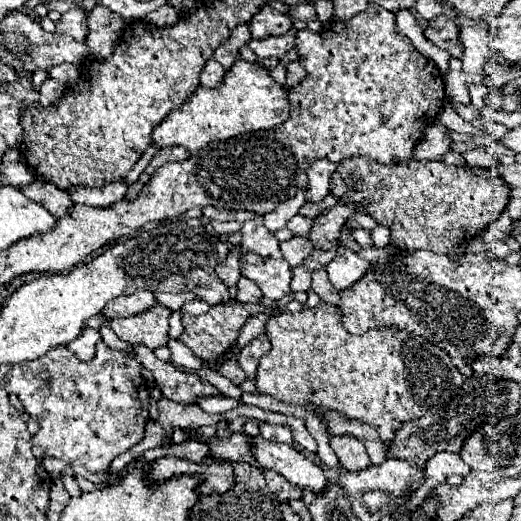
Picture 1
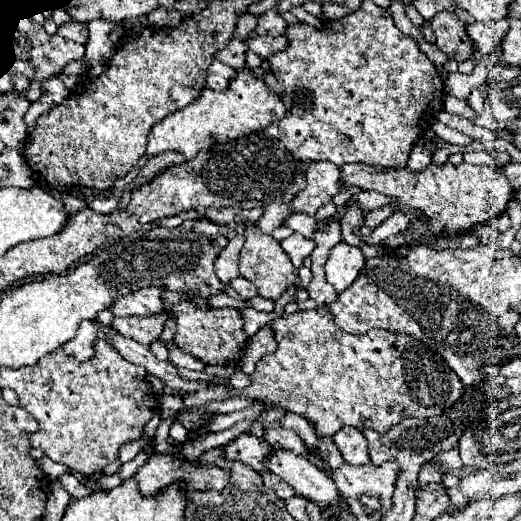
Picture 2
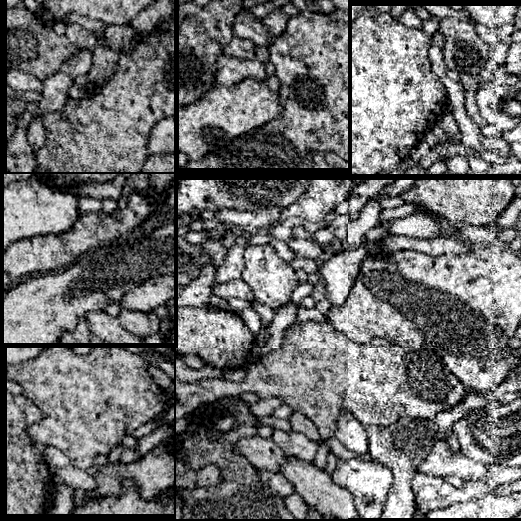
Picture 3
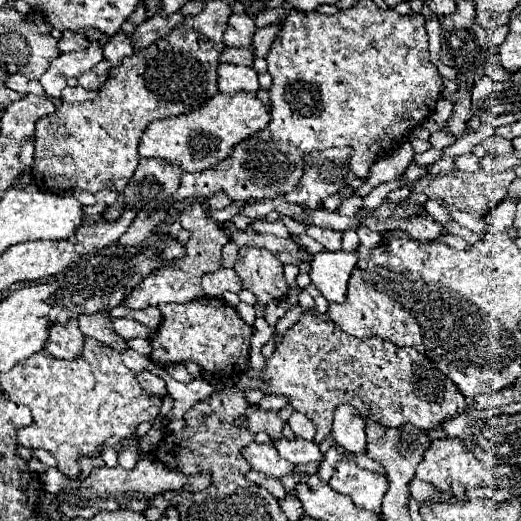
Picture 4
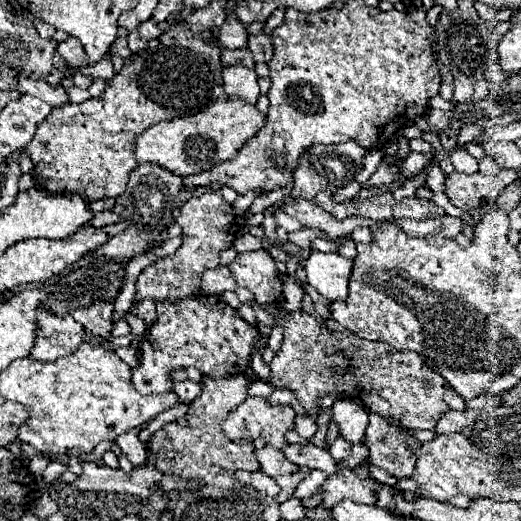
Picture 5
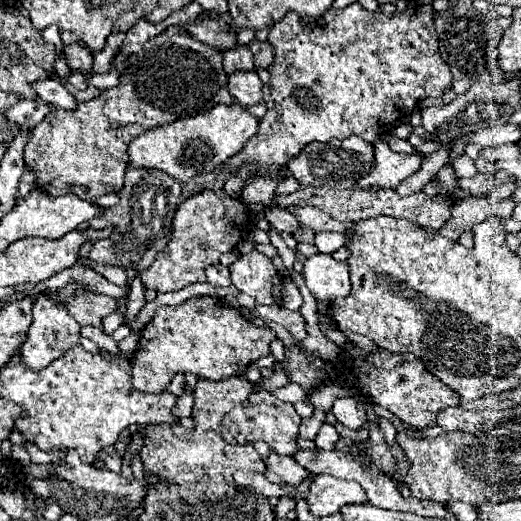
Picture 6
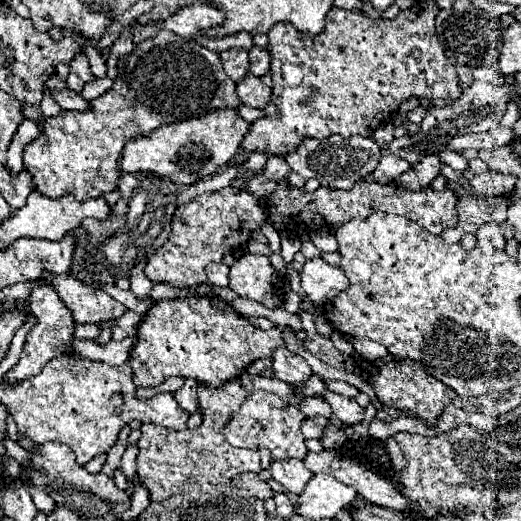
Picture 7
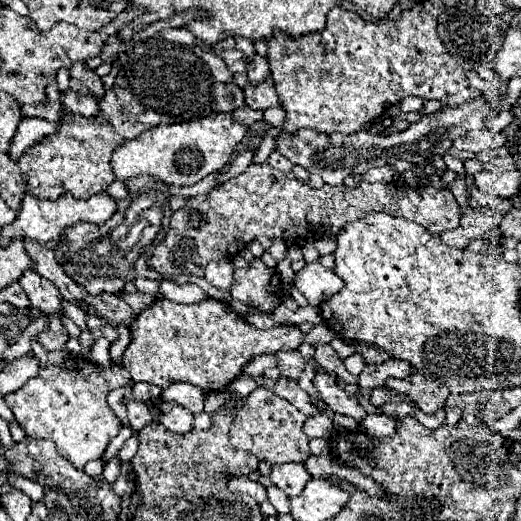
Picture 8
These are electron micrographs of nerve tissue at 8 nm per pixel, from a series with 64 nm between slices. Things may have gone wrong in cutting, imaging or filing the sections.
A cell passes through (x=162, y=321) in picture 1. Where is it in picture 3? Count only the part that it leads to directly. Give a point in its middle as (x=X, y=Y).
(x=139, y=323)

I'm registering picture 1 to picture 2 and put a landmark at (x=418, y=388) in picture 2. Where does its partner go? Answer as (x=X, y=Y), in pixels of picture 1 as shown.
(x=418, y=388)

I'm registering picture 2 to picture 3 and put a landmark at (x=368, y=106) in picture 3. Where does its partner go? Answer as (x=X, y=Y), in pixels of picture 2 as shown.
(x=364, y=100)

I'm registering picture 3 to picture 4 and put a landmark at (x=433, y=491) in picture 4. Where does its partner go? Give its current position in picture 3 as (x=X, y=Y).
(x=433, y=487)

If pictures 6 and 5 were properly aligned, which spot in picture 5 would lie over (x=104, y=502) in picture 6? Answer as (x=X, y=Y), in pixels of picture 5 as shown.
(x=104, y=502)

